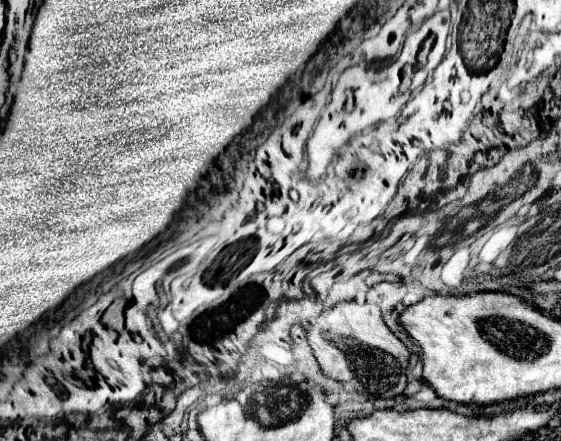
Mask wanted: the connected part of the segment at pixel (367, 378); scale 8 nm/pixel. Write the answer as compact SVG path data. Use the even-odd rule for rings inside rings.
M343 301L325 309L311 323L307 339L327 377L337 379L359 393L369 393L383 399L403 395L407 387L407 365L411 353L385 325L383 313L375 303Z

